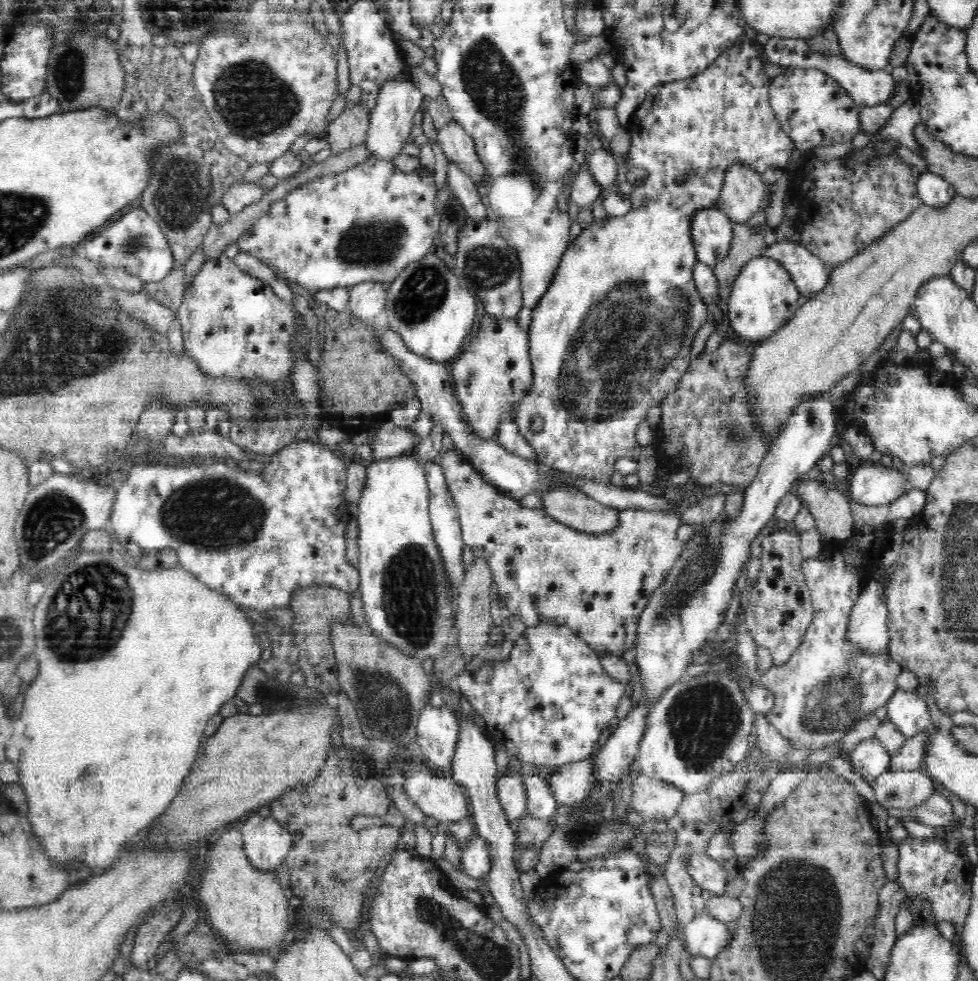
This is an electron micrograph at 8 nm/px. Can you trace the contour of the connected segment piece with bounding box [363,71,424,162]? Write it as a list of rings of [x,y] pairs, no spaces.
[[[408,72],[398,78],[387,79],[378,92],[374,110],[369,118],[369,129],[363,145],[369,152],[369,158],[384,158],[388,162],[394,160],[403,150],[412,130],[412,117],[424,106],[424,95],[417,85],[409,78]]]

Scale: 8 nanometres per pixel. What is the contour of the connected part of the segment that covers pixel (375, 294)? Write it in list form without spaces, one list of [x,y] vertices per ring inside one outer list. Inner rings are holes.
[[[362,282],[349,287],[349,310],[361,321],[372,320],[385,311],[387,290],[382,283]]]

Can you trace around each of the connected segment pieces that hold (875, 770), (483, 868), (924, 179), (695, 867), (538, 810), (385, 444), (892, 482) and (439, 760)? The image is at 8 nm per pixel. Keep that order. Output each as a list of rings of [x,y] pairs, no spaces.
[[[876,738],[860,742],[849,752],[849,756],[854,773],[862,778],[865,776],[880,777],[889,770],[891,762],[890,755]]]
[[[476,835],[467,842],[467,845],[462,852],[460,871],[483,881],[492,868],[489,844],[486,839]]]
[[[922,173],[917,180],[917,195],[927,207],[945,208],[957,195],[955,188],[948,181],[934,173]]]
[[[705,852],[690,857],[688,871],[695,884],[704,890],[710,890],[714,895],[722,895],[726,886],[726,871],[722,862],[714,861]]]
[[[538,775],[530,776],[526,780],[524,779],[524,789],[526,789],[527,802],[525,814],[534,818],[551,818],[560,815],[557,811],[560,806],[554,799],[554,793],[552,793],[552,789],[548,785],[548,779],[540,778]]]
[[[387,420],[373,436],[372,460],[378,461],[412,454],[414,446],[419,442],[420,438],[417,438],[409,426],[394,426],[394,423]]]
[[[860,464],[860,468],[857,469],[858,472],[850,476],[849,500],[864,506],[880,506],[902,496],[904,486],[906,486],[906,474],[904,472],[886,470],[884,465],[880,466],[880,464],[870,464],[870,466]]]
[[[426,704],[418,718],[416,743],[425,758],[436,768],[452,771],[454,752],[460,735],[460,720],[448,707]]]

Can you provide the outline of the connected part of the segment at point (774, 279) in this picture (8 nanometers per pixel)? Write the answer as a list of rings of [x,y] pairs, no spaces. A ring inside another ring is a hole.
[[[768,255],[751,259],[731,286],[728,303],[730,328],[744,340],[764,341],[797,313],[800,292],[786,268]]]

